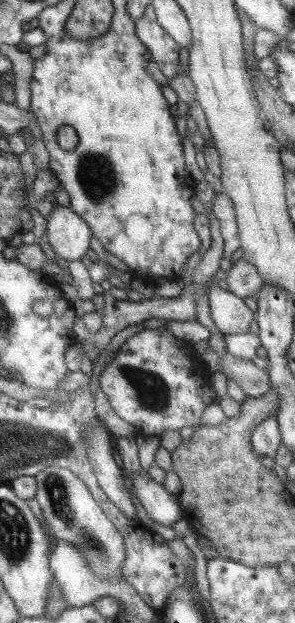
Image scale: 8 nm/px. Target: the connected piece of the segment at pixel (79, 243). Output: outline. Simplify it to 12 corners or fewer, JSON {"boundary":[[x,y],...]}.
{"boundary":[[54,205],[46,234],[55,254],[80,261],[92,231],[71,210]]}

